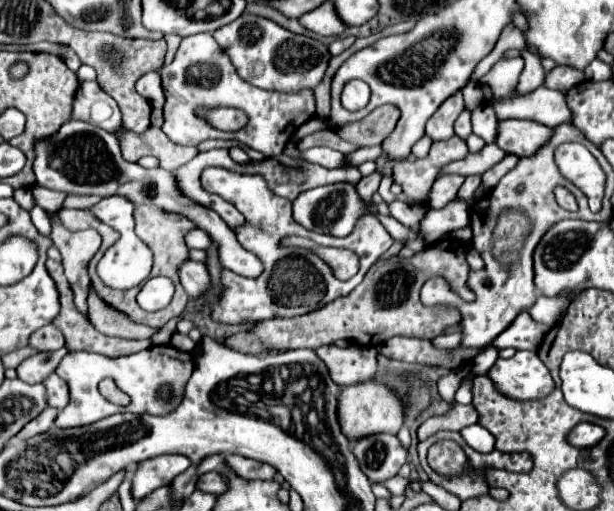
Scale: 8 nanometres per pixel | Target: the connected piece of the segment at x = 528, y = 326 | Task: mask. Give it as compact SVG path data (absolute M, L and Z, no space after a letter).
M527 311L519 313L517 319L495 339L495 343L491 343L491 347L495 349L531 349L537 351L541 339L545 337L545 333L549 331L549 327L535 323Z

